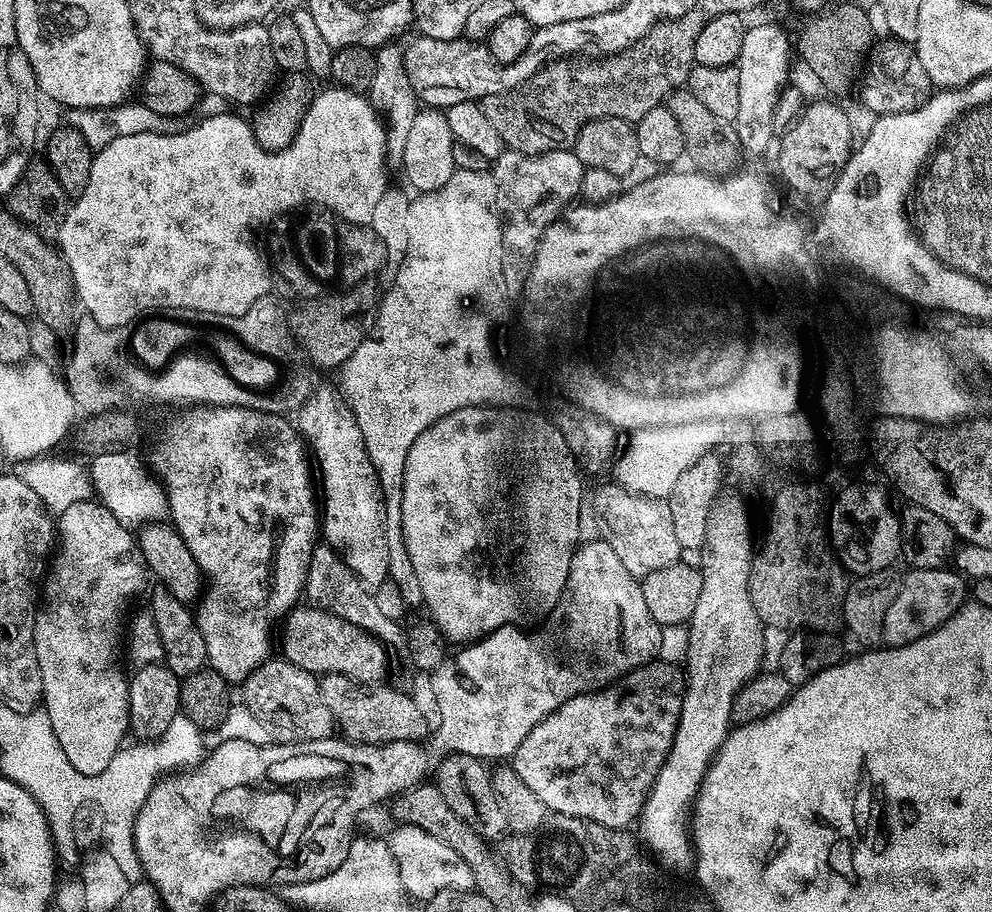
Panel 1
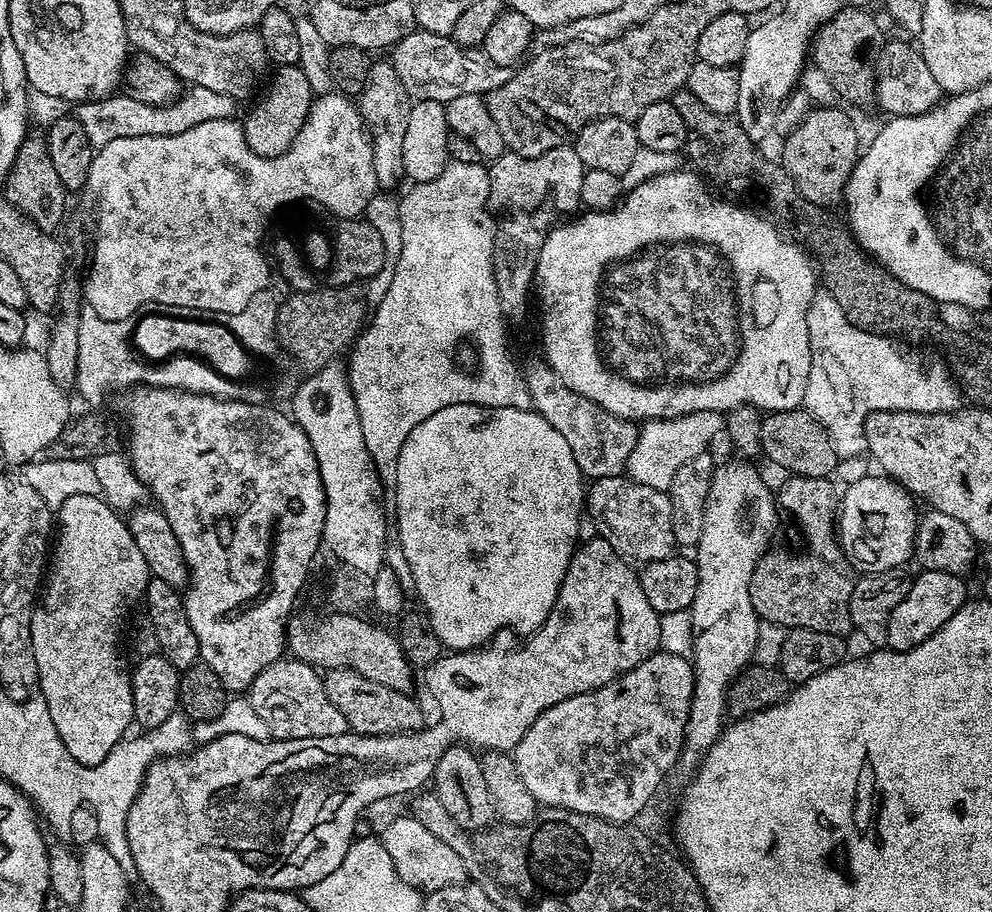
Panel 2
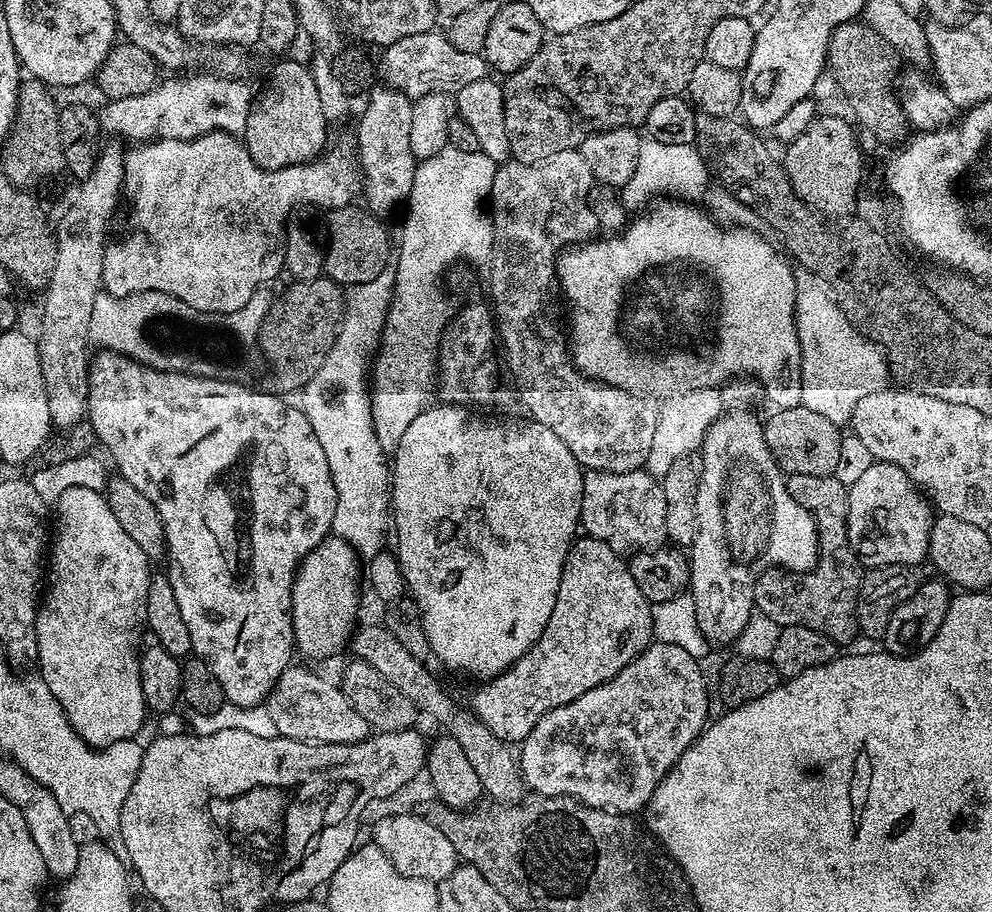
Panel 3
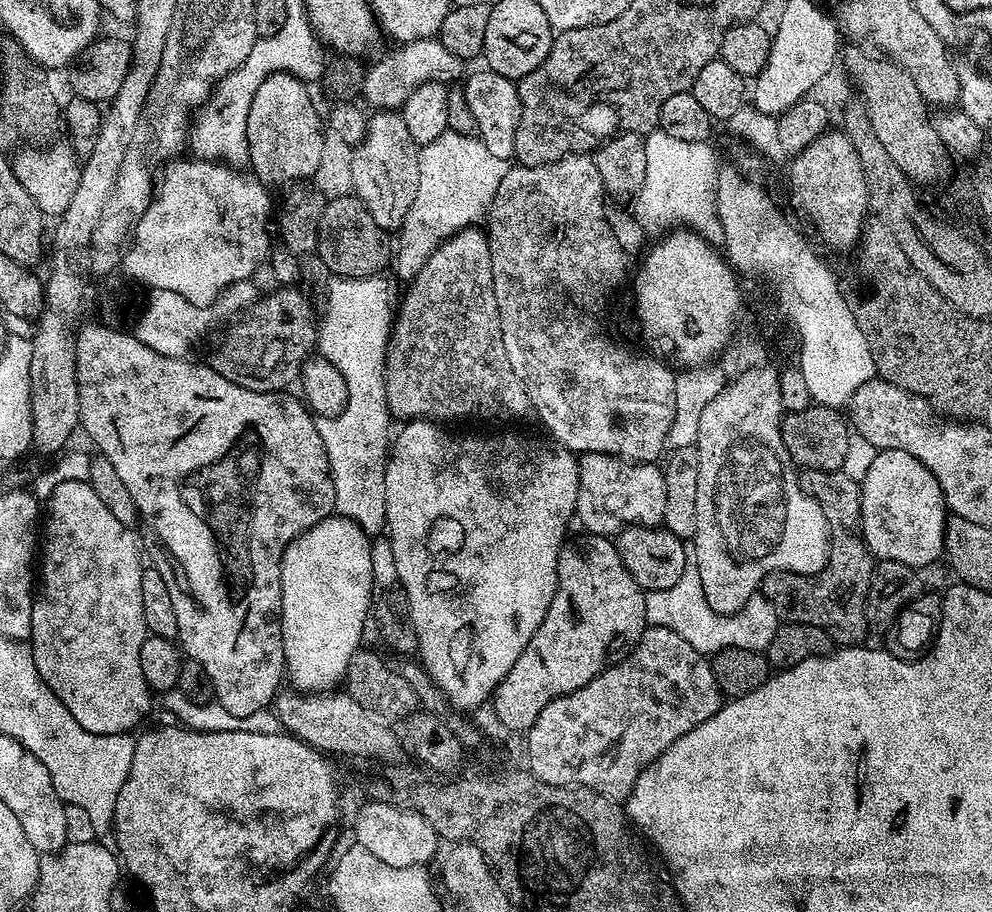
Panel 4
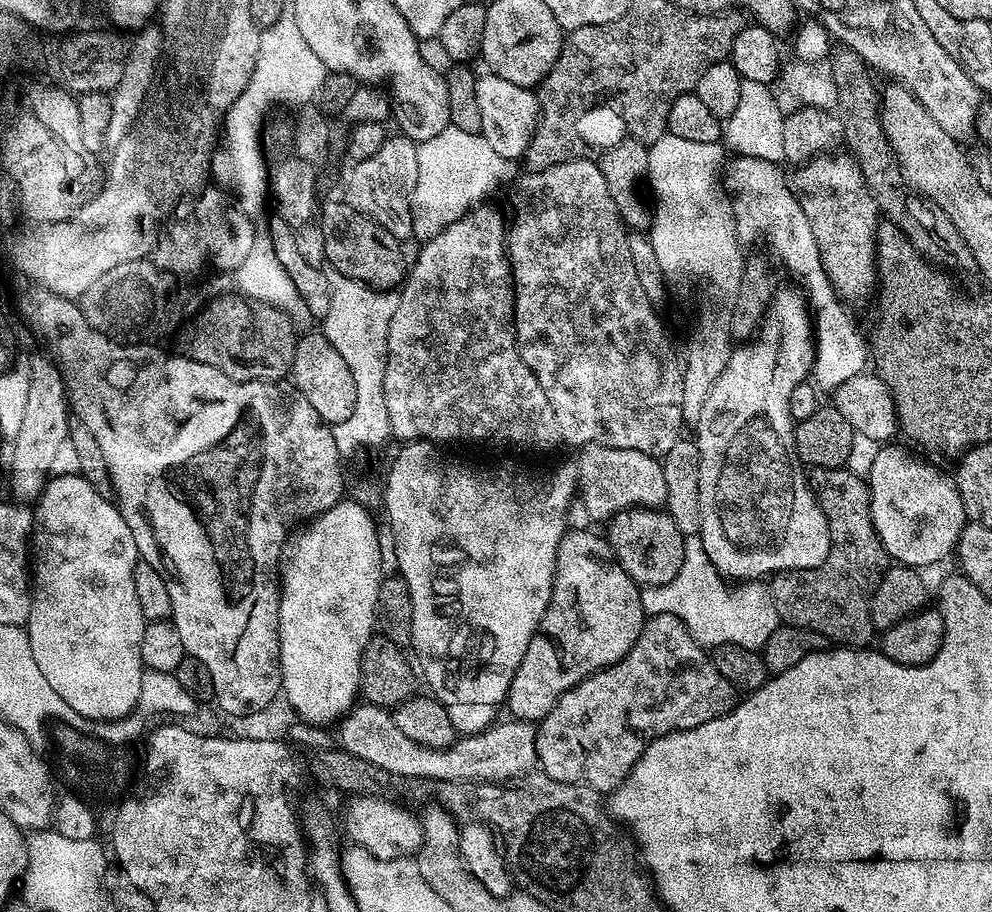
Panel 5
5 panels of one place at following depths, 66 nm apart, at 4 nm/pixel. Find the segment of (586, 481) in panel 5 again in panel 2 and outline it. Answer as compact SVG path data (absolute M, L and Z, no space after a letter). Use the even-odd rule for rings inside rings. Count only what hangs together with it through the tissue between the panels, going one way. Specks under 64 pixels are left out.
M627 475L602 476L591 481L586 492L586 512L591 516L599 539L610 542L614 550L633 566L664 560L677 551L678 545L672 529L672 507L667 491L659 492L650 486L635 484Z

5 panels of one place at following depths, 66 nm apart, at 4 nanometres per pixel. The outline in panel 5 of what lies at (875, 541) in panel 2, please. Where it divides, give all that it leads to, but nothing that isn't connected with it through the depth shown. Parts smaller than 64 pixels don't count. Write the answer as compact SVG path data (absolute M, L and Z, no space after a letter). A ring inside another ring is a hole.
M888 442L878 450L866 479L872 499L872 523L885 552L897 565L924 570L927 564L936 564L955 553L966 517L951 475L944 476L942 469L899 448L896 442Z

